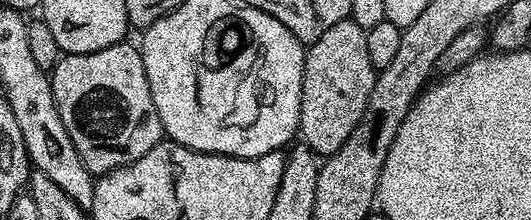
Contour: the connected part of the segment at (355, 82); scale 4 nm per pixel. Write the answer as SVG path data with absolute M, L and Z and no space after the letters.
M350 17L345 18L340 20L340 24L332 24L332 28L309 43L306 50L298 129L301 141L315 155L335 154L340 144L352 136L352 128L360 124L360 116L364 116L364 108L376 77L372 59L368 57L366 32Z

